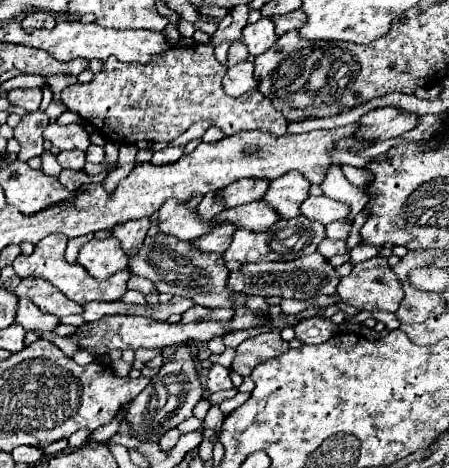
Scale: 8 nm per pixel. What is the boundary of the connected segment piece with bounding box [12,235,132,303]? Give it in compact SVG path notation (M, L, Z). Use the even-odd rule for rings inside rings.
M48 235L44 237L32 255L20 255L12 267L16 271L18 277L42 277L46 281L50 281L56 289L60 289L68 299L76 301L76 303L86 303L86 301L120 301L122 295L128 291L128 279L132 275L130 269L118 271L112 277L98 281L94 277L88 275L88 271L84 271L84 267L80 267L78 263L70 265L64 259L64 251L66 251L66 243L68 239L64 239L64 235Z

